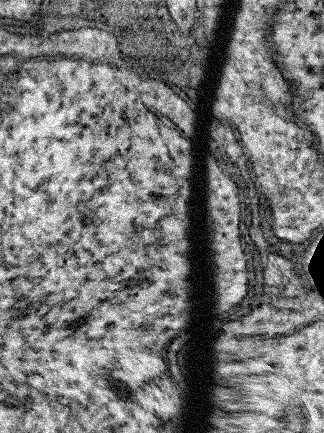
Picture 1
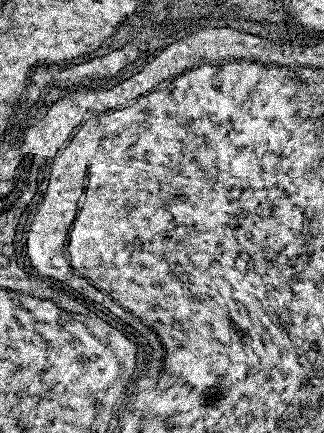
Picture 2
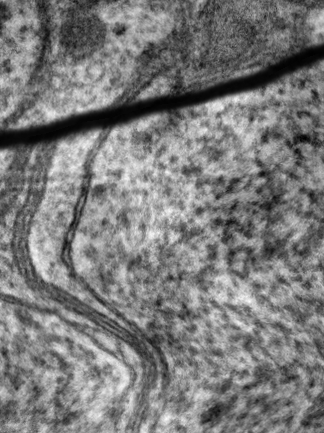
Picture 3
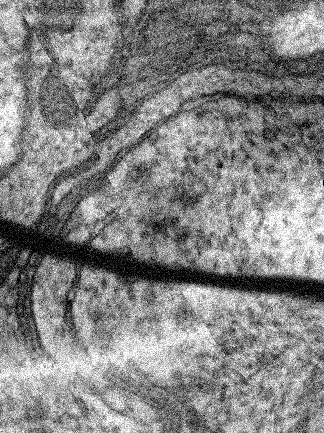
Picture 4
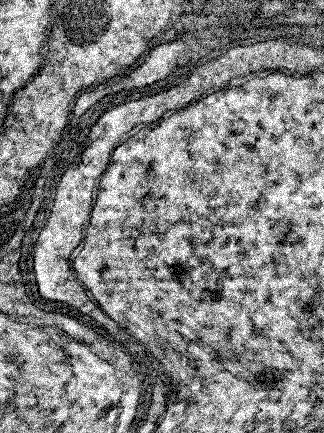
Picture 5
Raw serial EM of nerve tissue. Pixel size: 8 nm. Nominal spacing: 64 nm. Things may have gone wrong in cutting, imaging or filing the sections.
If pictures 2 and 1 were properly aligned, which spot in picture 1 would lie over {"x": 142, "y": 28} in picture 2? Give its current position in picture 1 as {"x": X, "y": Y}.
{"x": 196, "y": 61}

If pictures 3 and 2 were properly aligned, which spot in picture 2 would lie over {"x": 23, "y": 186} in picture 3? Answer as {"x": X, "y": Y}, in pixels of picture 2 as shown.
{"x": 29, "y": 187}

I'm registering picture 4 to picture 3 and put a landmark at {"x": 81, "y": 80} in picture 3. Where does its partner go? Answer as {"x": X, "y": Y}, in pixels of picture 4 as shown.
{"x": 57, "y": 143}

